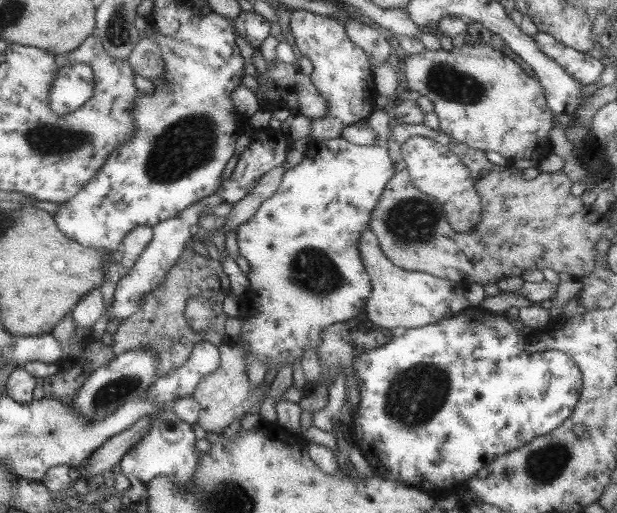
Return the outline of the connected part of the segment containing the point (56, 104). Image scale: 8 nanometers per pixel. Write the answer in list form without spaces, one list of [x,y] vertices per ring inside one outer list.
[[[71,64],[59,69],[48,90],[50,109],[56,115],[73,112],[91,96],[93,85],[88,65]]]

